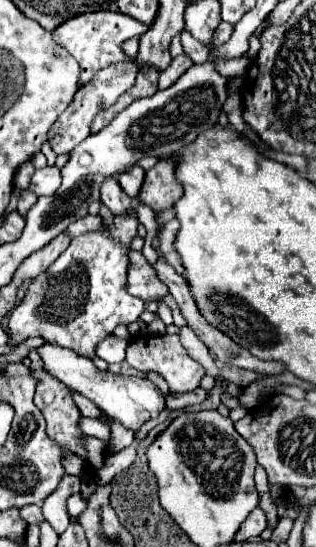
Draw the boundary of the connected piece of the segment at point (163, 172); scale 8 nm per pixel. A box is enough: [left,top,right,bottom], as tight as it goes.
[139,159,183,213]

